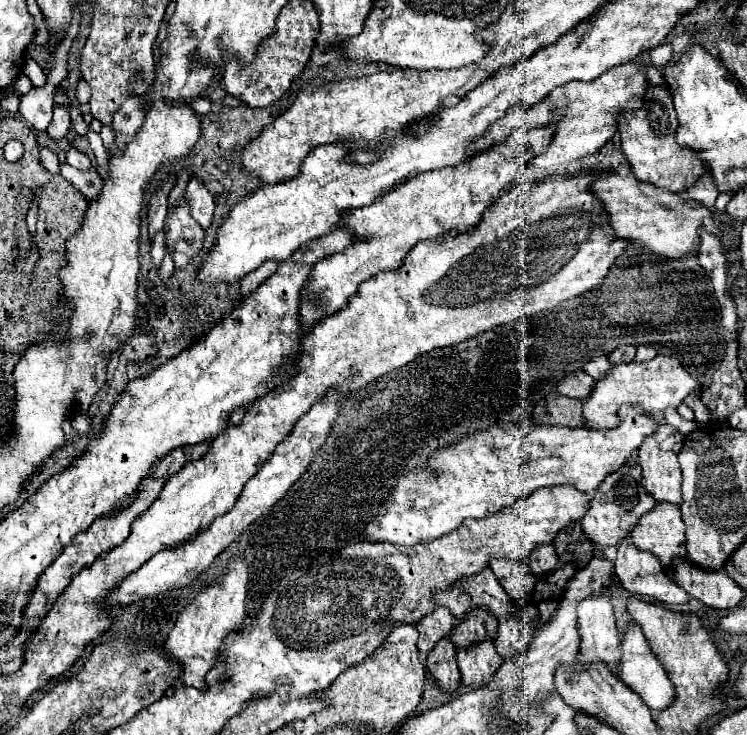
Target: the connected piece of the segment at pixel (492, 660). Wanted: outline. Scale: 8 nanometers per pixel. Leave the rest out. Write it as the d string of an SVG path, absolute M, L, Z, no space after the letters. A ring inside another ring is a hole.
M485 639L473 643L471 647L459 647L457 663L461 669L461 681L477 689L491 681L493 673L501 667L503 659L495 649L495 641Z

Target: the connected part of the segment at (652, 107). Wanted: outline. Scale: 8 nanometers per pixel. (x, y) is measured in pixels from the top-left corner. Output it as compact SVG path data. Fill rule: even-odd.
M653 85L643 97L643 105L635 111L617 113L617 133L621 137L621 153L629 161L639 181L653 183L669 191L681 191L695 183L705 171L703 161L675 141L675 109L673 97L665 85Z

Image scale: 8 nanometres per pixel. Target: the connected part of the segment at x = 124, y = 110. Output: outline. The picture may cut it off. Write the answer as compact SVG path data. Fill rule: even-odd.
M129 97L121 105L121 109L115 113L115 119L113 119L113 129L117 131L119 147L125 147L125 143L131 141L131 137L143 123L143 115L145 115L143 107L139 105L139 101L135 97Z

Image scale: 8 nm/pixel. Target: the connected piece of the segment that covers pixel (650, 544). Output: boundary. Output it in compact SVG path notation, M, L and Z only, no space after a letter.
M661 501L631 531L631 539L639 549L651 551L667 567L673 557L687 557L685 525L679 505Z

